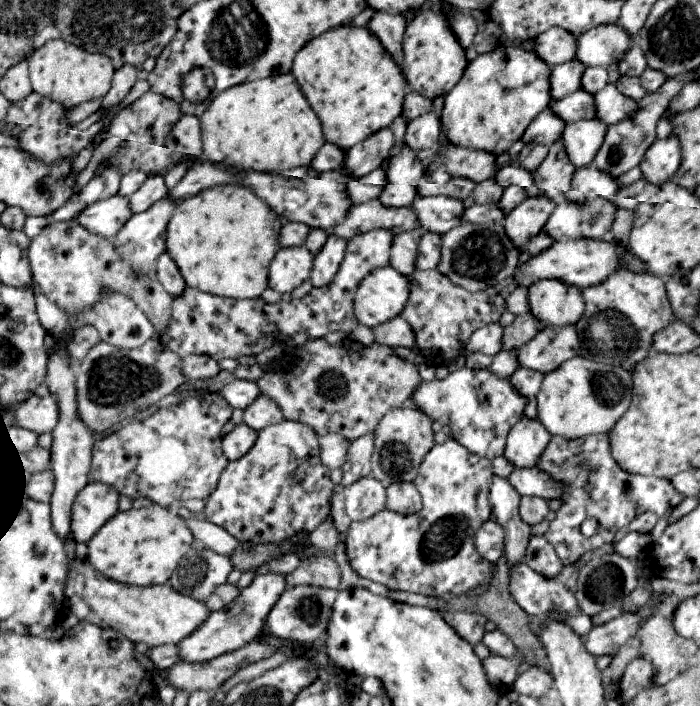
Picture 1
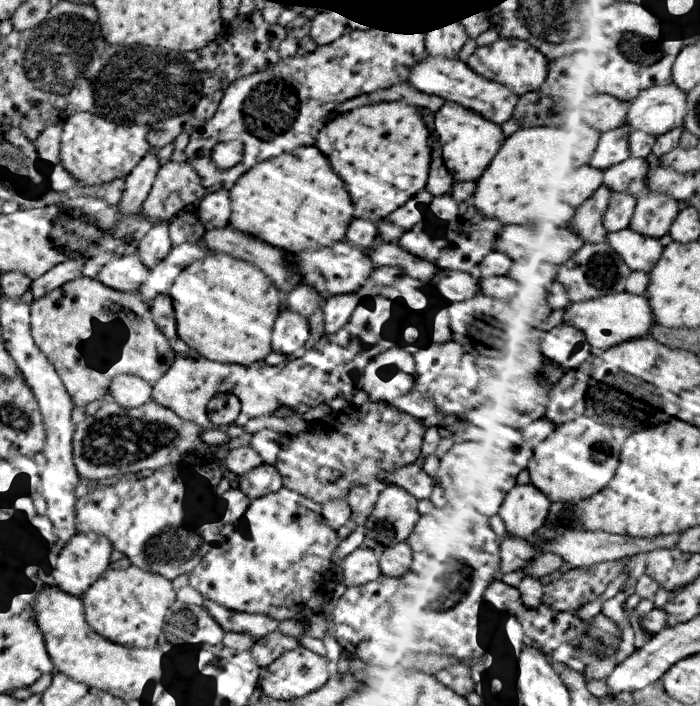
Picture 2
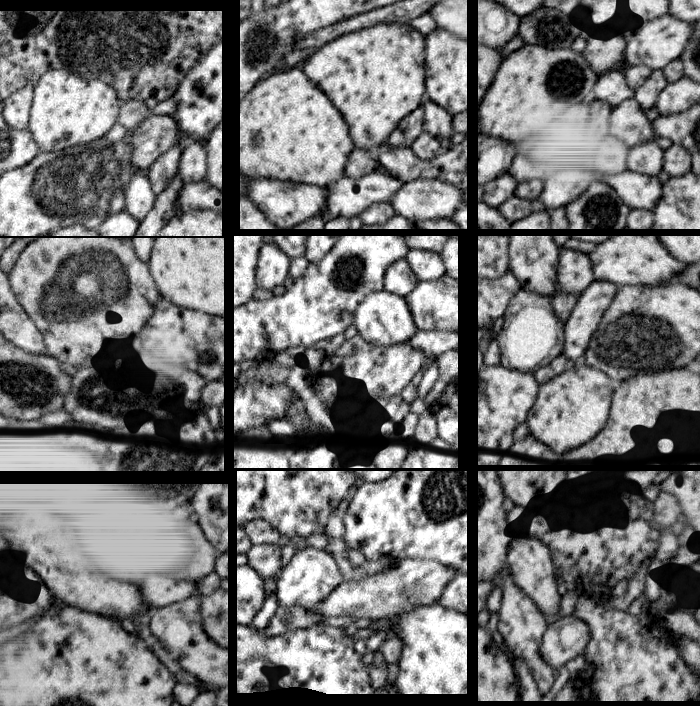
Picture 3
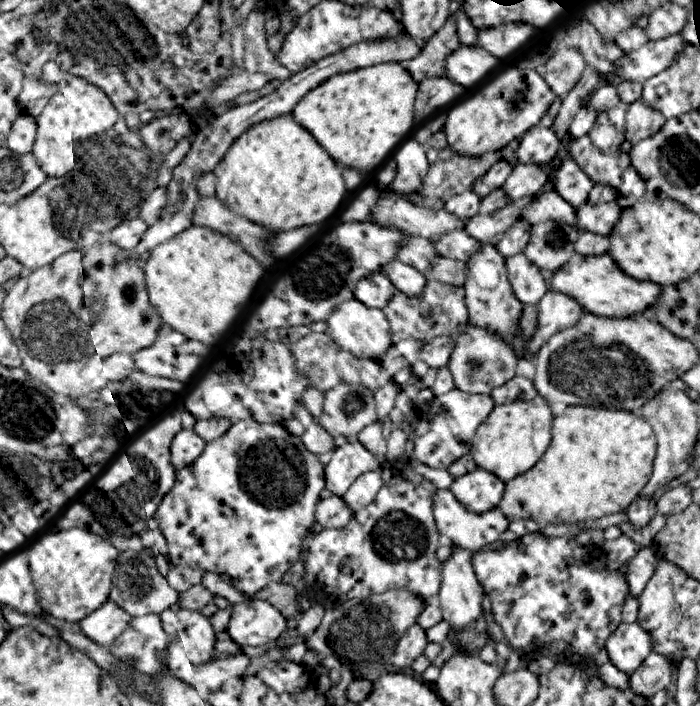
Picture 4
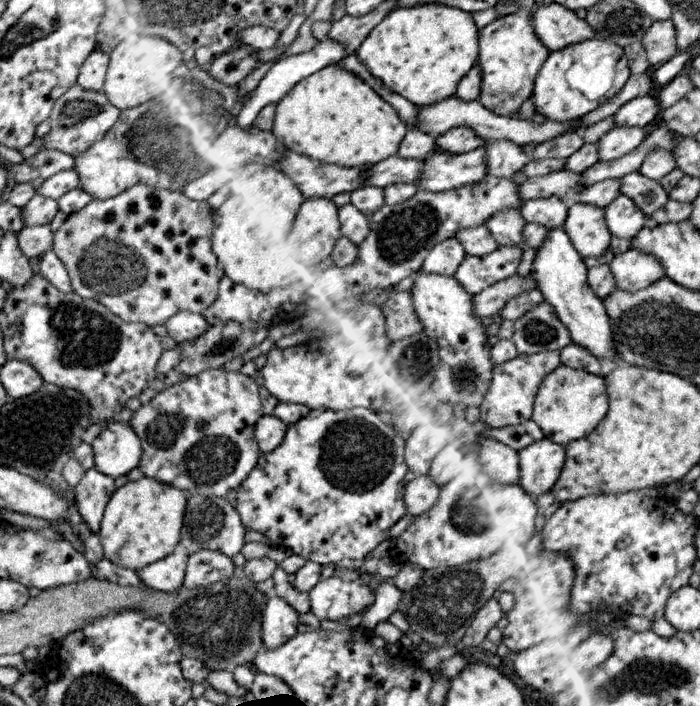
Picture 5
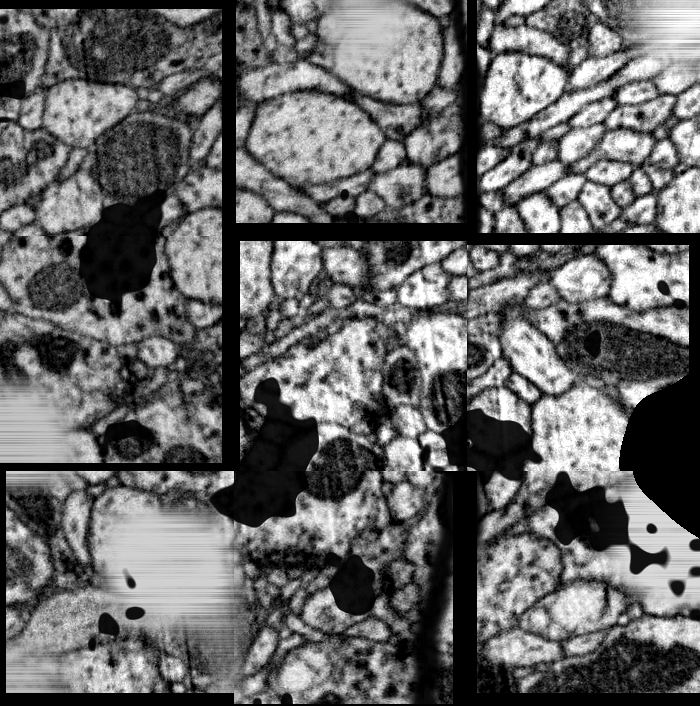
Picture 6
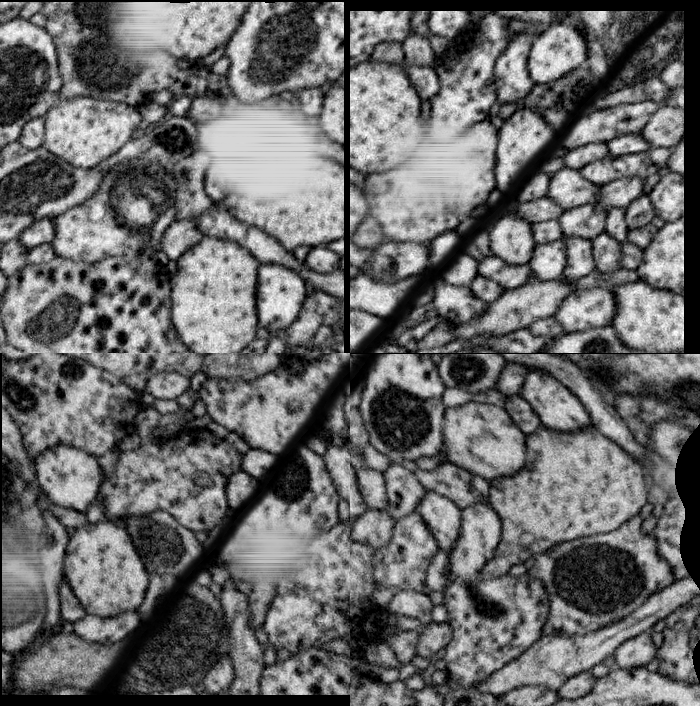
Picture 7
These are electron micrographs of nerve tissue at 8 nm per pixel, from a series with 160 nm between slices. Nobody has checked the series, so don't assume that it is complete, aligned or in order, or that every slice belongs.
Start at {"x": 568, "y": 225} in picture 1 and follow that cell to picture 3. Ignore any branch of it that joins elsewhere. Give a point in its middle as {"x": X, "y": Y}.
{"x": 598, "y": 213}

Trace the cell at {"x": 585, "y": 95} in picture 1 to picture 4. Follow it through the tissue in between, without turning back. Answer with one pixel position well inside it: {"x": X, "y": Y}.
{"x": 600, "y": 168}

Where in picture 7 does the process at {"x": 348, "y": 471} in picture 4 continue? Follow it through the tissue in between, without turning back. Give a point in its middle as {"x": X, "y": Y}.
{"x": 342, "y": 466}

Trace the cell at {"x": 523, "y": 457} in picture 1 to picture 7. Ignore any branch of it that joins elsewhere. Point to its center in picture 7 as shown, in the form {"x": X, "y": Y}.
{"x": 492, "y": 623}

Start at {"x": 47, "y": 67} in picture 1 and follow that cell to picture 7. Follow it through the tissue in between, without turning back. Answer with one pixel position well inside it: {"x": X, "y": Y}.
{"x": 85, "y": 130}

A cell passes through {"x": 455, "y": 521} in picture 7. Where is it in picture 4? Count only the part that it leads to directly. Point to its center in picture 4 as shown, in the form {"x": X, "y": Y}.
{"x": 459, "y": 596}

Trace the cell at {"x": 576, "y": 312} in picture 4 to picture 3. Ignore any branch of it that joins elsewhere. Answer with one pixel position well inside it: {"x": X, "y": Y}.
{"x": 591, "y": 303}

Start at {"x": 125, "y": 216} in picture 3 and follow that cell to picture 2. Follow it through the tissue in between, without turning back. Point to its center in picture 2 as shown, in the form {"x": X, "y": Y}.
{"x": 126, "y": 274}

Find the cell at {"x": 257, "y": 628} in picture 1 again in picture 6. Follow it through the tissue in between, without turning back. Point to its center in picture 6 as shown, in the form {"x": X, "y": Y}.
{"x": 260, "y": 651}

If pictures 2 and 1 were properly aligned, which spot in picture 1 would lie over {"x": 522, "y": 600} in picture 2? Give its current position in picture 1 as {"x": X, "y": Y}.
{"x": 530, "y": 542}

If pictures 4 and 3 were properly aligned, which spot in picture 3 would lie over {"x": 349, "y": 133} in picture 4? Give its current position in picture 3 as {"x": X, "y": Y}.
{"x": 364, "y": 93}

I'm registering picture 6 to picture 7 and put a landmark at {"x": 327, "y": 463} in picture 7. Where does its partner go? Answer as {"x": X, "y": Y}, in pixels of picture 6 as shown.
{"x": 388, "y": 462}

